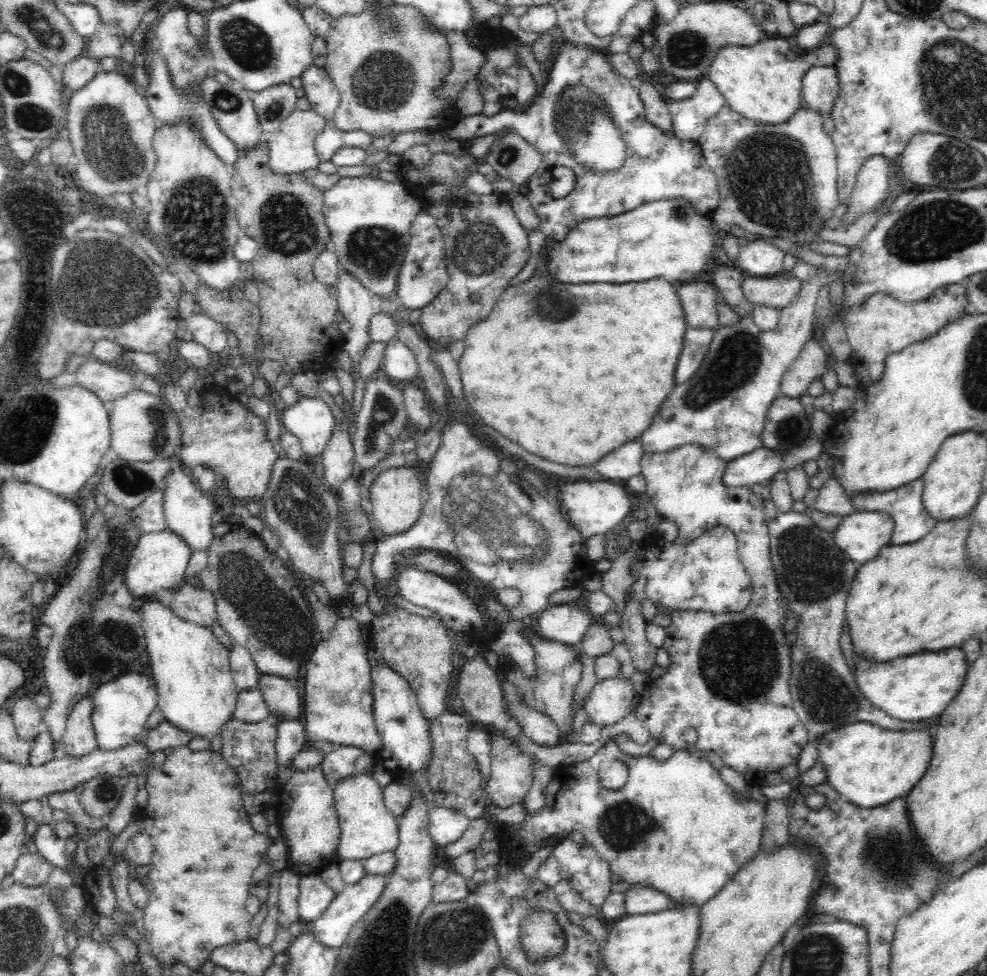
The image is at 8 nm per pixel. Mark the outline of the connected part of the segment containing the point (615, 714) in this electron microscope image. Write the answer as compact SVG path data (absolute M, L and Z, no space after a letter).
M620 676L596 681L585 698L584 712L597 726L616 724L633 711L634 685L630 678Z

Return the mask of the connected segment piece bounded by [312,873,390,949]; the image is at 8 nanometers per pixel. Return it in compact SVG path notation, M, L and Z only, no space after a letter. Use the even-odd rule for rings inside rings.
M390 873L365 874L358 882L346 885L328 904L328 908L312 922L312 934L316 937L316 940L324 946L339 949L346 942L352 927L376 904L382 890L386 888L388 876L390 876Z

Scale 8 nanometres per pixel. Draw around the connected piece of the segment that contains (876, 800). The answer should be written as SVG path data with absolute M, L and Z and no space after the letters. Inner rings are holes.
M856 722L852 726L844 726L822 734L816 740L815 746L818 749L818 762L826 766L826 782L842 794L842 798L862 808L872 808L904 797L920 782L932 758L932 744L933 735L928 729L897 731L880 728L870 722Z

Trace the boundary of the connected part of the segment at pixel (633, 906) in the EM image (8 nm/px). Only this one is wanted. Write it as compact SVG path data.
M635 885L624 893L626 893L625 914L628 915L656 912L664 908L674 908L677 904L666 893L661 893L652 887L644 885Z

